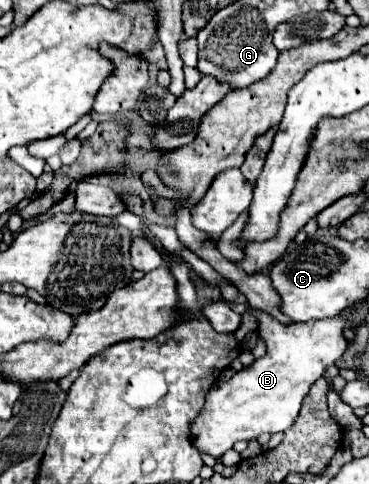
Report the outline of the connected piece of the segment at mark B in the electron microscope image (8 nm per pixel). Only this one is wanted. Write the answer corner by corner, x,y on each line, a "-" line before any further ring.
253,310
259,318
259,334
267,342
267,354
239,370
231,380
217,382
205,396
205,406
191,422
191,444
199,454
223,456
239,440
257,440
261,434
285,432
297,418
303,398
325,368
335,364
347,348
343,328
347,318
325,318
283,326
271,316

